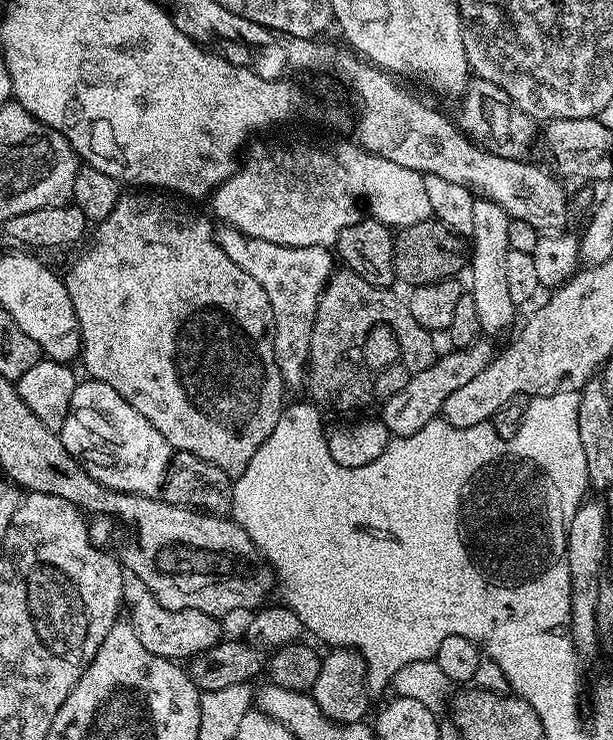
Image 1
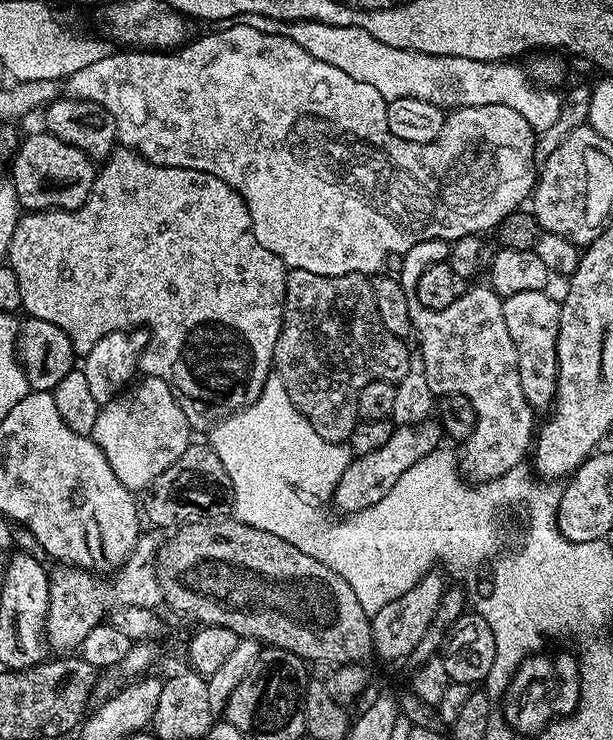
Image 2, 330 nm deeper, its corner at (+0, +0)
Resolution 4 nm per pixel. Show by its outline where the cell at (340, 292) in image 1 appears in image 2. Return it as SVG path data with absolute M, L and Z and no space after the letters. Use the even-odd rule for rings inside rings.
M291 269L285 275L284 325L276 343L275 375L282 378L286 394L292 396L294 406L318 430L322 438L331 444L344 444L358 422L356 395L375 380L398 381L414 358L401 337L390 334L378 318L378 306L374 302L372 281L365 273L323 276L310 274L310 270Z

